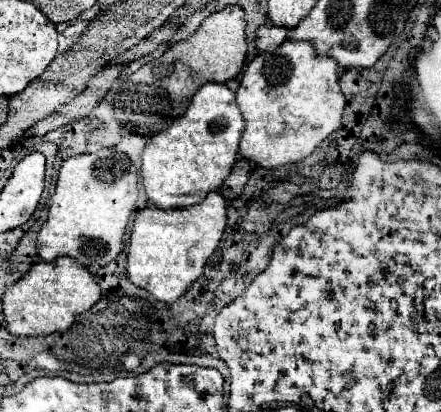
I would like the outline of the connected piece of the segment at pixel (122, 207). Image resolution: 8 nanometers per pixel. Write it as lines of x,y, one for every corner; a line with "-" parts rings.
105,148
95,154
81,154
75,158
67,158
59,170
59,180
55,186
55,194
51,198
47,222
37,234
37,254
45,262
51,262
61,256
69,256
69,258
75,258
85,268
91,264
97,264
97,266
109,264
123,250
125,228
129,222
129,214
135,208
137,194
139,194
137,192
137,168
127,156
111,148

